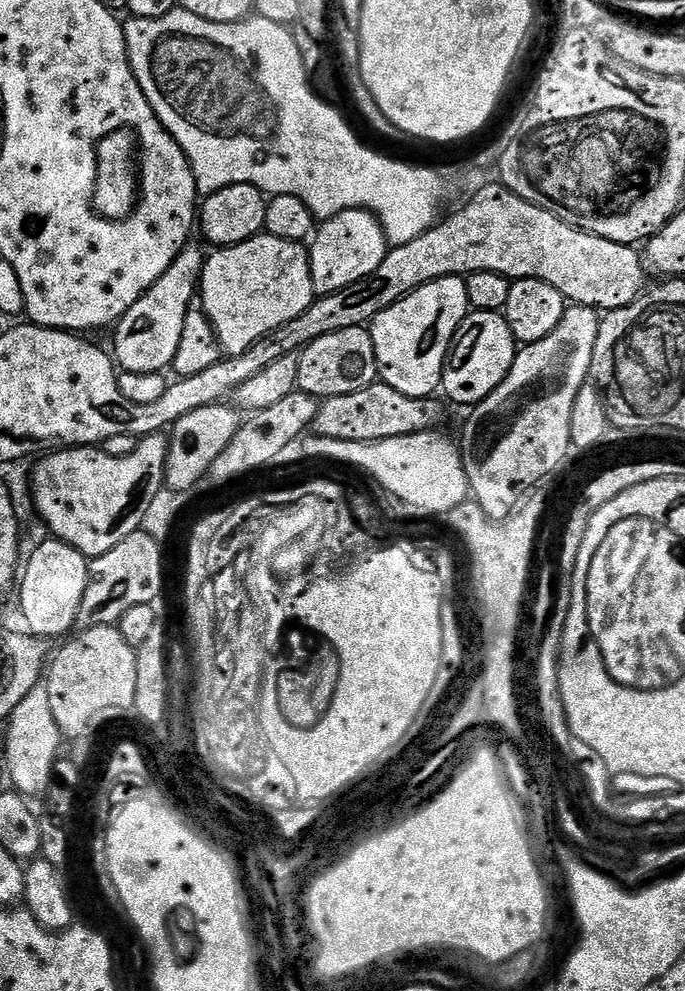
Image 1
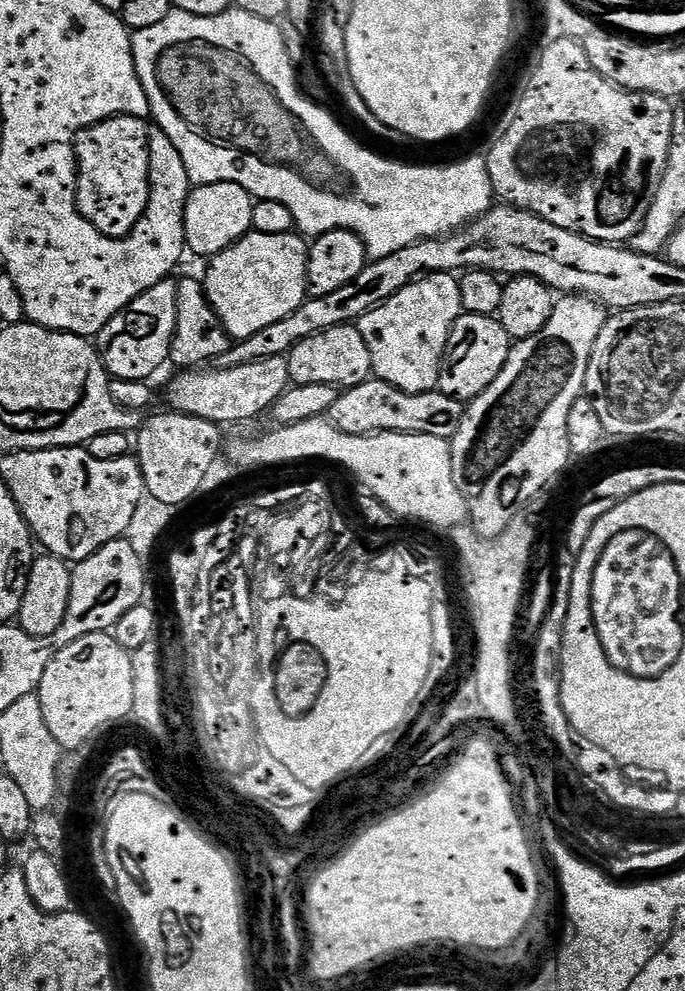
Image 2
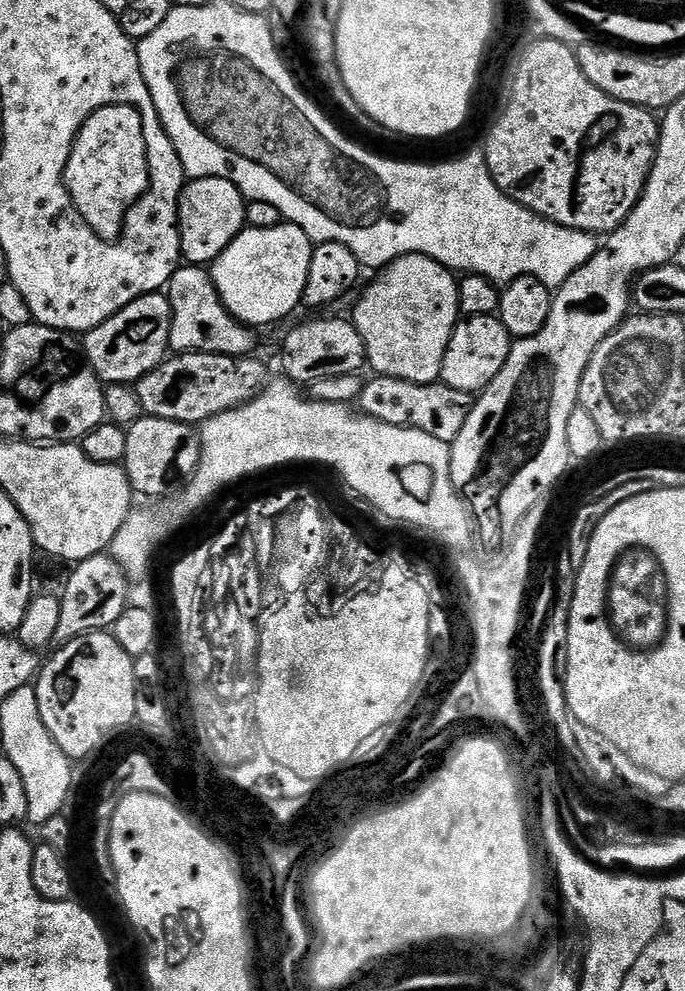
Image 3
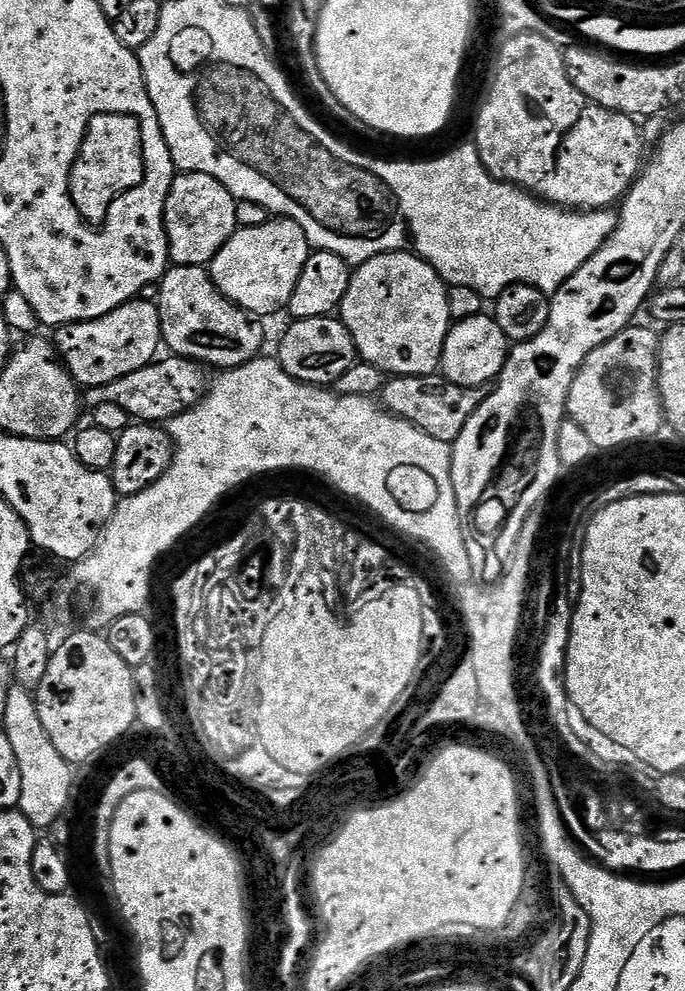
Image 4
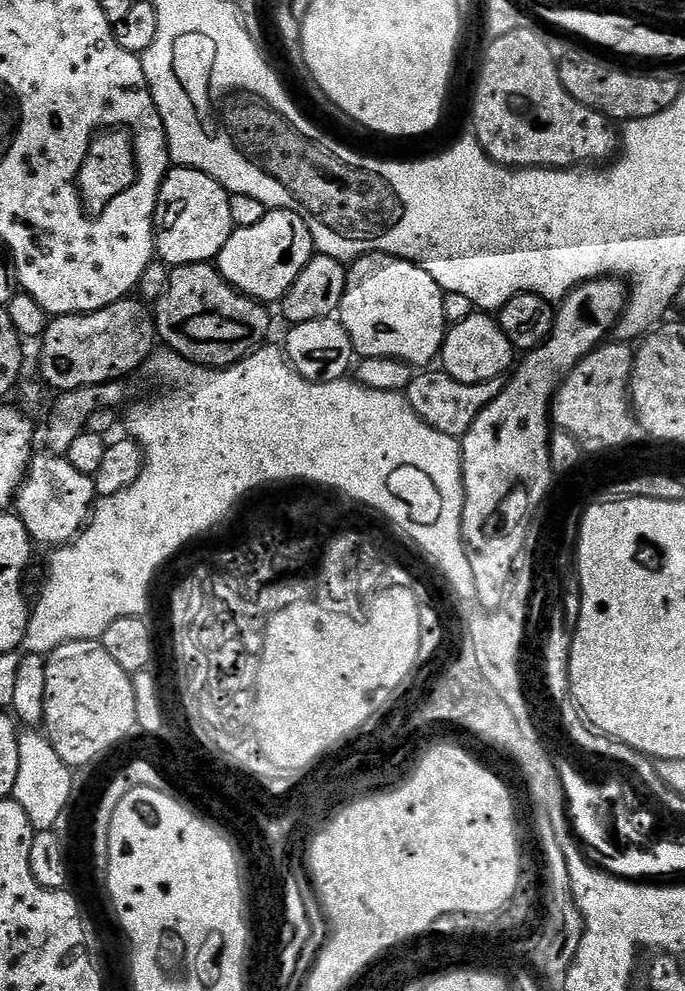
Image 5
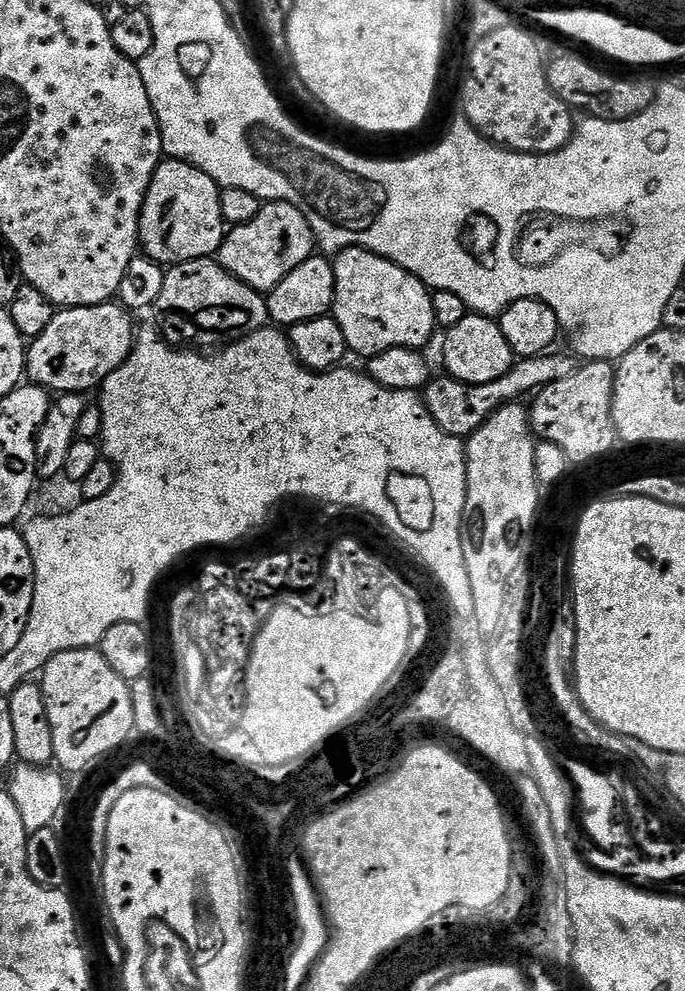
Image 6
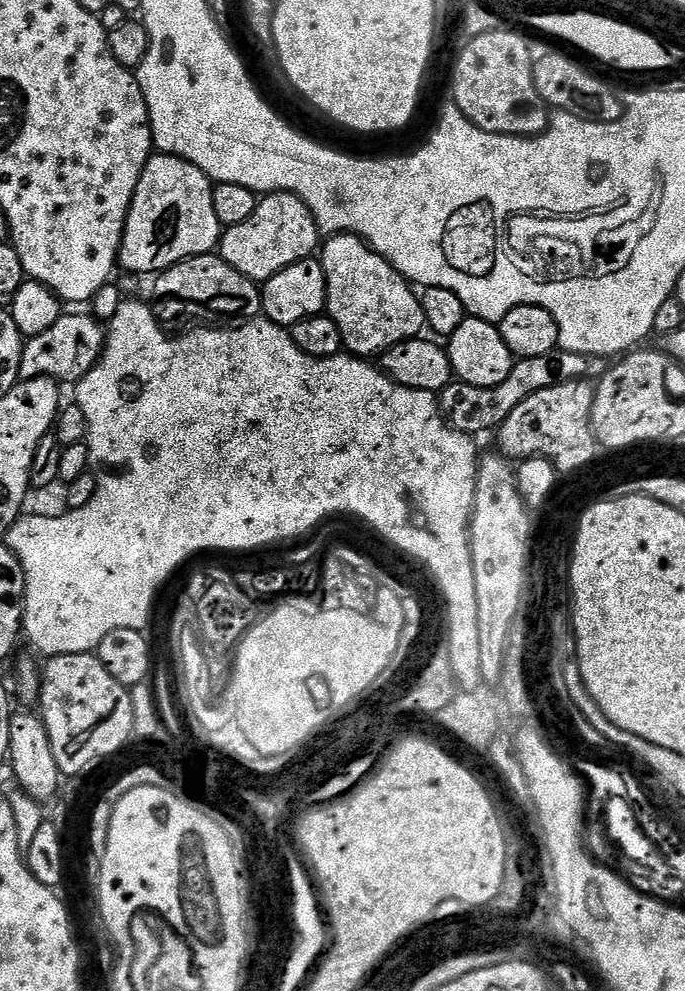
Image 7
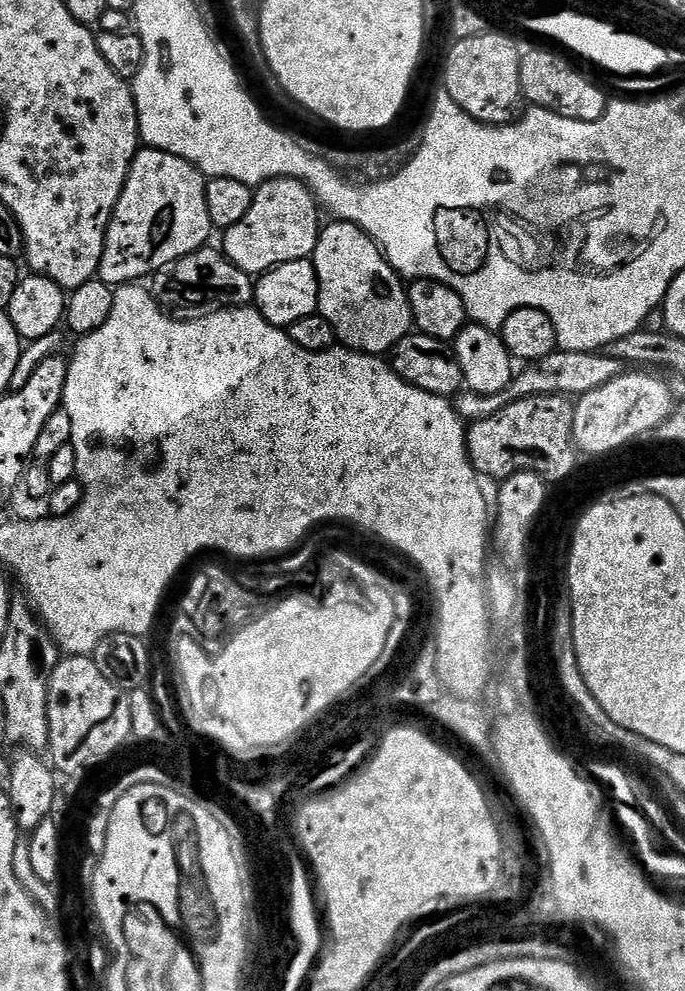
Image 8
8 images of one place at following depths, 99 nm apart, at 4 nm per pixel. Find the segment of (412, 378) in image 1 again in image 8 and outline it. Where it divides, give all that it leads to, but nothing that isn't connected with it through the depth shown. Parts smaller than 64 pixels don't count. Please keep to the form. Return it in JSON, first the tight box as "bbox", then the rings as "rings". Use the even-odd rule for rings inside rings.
{"bbox":[310,220,414,356],"rings":[[[345,220],[328,223],[321,227],[316,248],[310,257],[320,283],[319,315],[324,316],[330,326],[334,326],[336,339],[343,347],[351,348],[354,352],[366,352],[369,356],[391,353],[396,343],[414,328],[405,281],[399,272],[388,265],[388,259],[380,251],[380,245],[375,244],[358,225]]]}

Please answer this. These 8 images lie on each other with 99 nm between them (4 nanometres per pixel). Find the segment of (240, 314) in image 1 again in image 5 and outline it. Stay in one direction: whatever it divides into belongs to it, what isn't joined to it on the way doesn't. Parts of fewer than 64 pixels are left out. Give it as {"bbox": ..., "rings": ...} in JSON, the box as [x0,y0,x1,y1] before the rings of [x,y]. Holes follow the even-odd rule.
{"bbox":[214,208,313,302],"rings":[[[274,208],[265,211],[262,222],[255,226],[236,228],[226,246],[222,246],[214,264],[220,269],[225,282],[233,284],[245,296],[261,302],[279,302],[284,299],[290,286],[294,286],[294,278],[302,274],[313,255],[306,222],[302,222],[302,218],[290,210]]]}

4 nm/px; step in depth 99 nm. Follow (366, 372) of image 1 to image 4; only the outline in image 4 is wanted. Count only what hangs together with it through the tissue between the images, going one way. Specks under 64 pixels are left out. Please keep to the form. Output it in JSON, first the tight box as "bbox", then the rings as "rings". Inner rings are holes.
{"bbox":[280,315,358,386],"rings":[[[335,315],[322,318],[302,318],[292,320],[280,340],[280,364],[295,380],[303,384],[332,386],[350,366],[358,362],[358,353],[354,346],[354,338],[350,338],[350,330]]]}

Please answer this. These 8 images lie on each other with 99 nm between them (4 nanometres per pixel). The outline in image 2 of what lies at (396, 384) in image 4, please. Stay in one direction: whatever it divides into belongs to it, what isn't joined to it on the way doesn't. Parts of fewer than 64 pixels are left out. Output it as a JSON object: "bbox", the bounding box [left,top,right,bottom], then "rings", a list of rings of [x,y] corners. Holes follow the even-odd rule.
{"bbox":[326,378,465,442],"rings":[[[370,378],[358,386],[343,389],[338,402],[330,406],[326,419],[338,430],[355,436],[371,436],[377,432],[397,432],[398,434],[422,434],[451,442],[454,434],[458,434],[458,426],[462,426],[465,407],[465,401],[456,400],[439,390],[410,394],[406,390],[398,390],[390,386],[390,382]]]}

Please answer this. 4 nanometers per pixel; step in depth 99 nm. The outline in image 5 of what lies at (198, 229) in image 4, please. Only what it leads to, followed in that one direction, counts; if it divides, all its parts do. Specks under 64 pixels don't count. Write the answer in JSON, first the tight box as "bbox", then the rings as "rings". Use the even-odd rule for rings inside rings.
{"bbox":[154,167,234,268],"rings":[[[169,167],[158,190],[154,230],[156,256],[164,259],[168,266],[180,268],[184,264],[215,261],[234,231],[230,218],[230,193],[217,180],[210,178],[210,174],[202,174],[202,170]]]}

